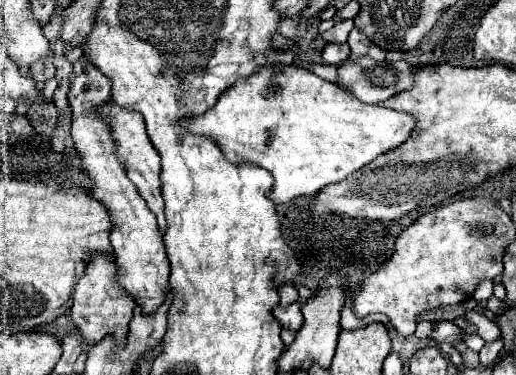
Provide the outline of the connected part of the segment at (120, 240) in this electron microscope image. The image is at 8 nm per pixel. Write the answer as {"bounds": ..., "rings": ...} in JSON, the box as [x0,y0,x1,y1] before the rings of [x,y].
{"bounds":[68,57,170,315],"rings":[[[82,57],[74,63],[74,77],[70,79],[70,83],[72,87],[68,93],[68,101],[74,111],[74,145],[82,157],[88,177],[94,183],[94,197],[98,197],[110,209],[110,219],[114,221],[110,241],[114,247],[114,261],[118,265],[118,285],[142,307],[144,315],[152,315],[154,309],[158,309],[166,301],[166,289],[170,289],[170,263],[166,257],[160,229],[156,225],[156,217],[150,213],[146,201],[140,197],[132,181],[126,177],[126,171],[118,163],[110,127],[96,115],[96,109],[110,101],[110,81],[104,73],[98,73],[98,69],[94,69],[94,65],[86,61],[86,57]]]}

